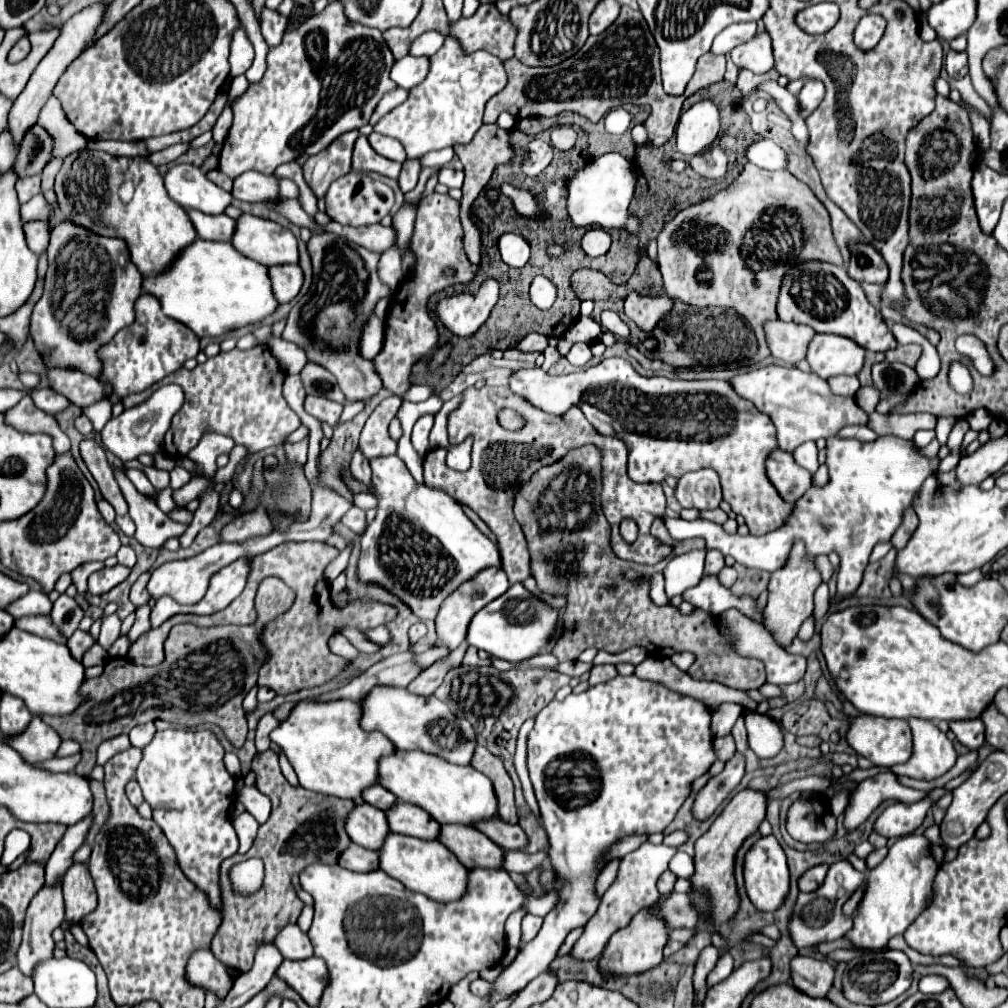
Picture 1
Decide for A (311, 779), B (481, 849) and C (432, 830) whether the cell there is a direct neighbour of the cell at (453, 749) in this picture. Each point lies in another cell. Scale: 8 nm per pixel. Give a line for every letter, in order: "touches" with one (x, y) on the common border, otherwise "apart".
A: touches (374, 730)
B: apart
C: apart

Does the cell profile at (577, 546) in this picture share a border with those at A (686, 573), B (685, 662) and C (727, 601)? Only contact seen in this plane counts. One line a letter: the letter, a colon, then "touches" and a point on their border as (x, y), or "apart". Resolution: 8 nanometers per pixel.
A: touches (666, 565)
B: touches (686, 651)
C: touches (705, 611)

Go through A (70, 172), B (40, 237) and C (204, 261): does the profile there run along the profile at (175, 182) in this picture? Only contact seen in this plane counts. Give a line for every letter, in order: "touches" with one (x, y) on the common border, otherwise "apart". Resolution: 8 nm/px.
A: touches (170, 196)
B: apart
C: apart

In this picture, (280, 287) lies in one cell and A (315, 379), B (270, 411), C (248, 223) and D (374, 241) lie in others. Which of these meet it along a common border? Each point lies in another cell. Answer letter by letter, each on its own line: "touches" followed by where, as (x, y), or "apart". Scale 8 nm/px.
A: apart
B: apart
C: touches (284, 264)
D: apart

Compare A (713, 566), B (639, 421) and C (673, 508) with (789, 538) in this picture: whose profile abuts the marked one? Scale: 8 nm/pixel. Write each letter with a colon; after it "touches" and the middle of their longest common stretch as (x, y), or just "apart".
A: touches (716, 549)
B: touches (777, 527)
C: touches (672, 517)

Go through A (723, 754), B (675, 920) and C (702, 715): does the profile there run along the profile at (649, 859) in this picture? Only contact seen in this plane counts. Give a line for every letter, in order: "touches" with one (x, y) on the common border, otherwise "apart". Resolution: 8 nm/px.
A: apart
B: touches (655, 901)
C: touches (593, 913)

